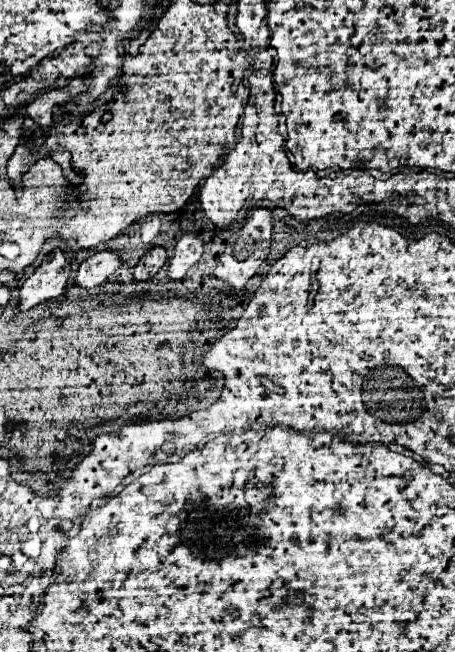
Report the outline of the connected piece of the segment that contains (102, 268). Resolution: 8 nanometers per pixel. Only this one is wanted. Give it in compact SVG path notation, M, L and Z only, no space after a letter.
M113 250L93 252L87 260L79 264L77 284L83 288L95 288L103 284L119 266L121 266L119 252L113 252Z

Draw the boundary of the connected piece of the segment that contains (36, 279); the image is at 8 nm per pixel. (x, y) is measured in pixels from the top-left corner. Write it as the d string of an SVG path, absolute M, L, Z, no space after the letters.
M61 248L53 250L19 290L19 308L29 310L65 292L71 264Z

